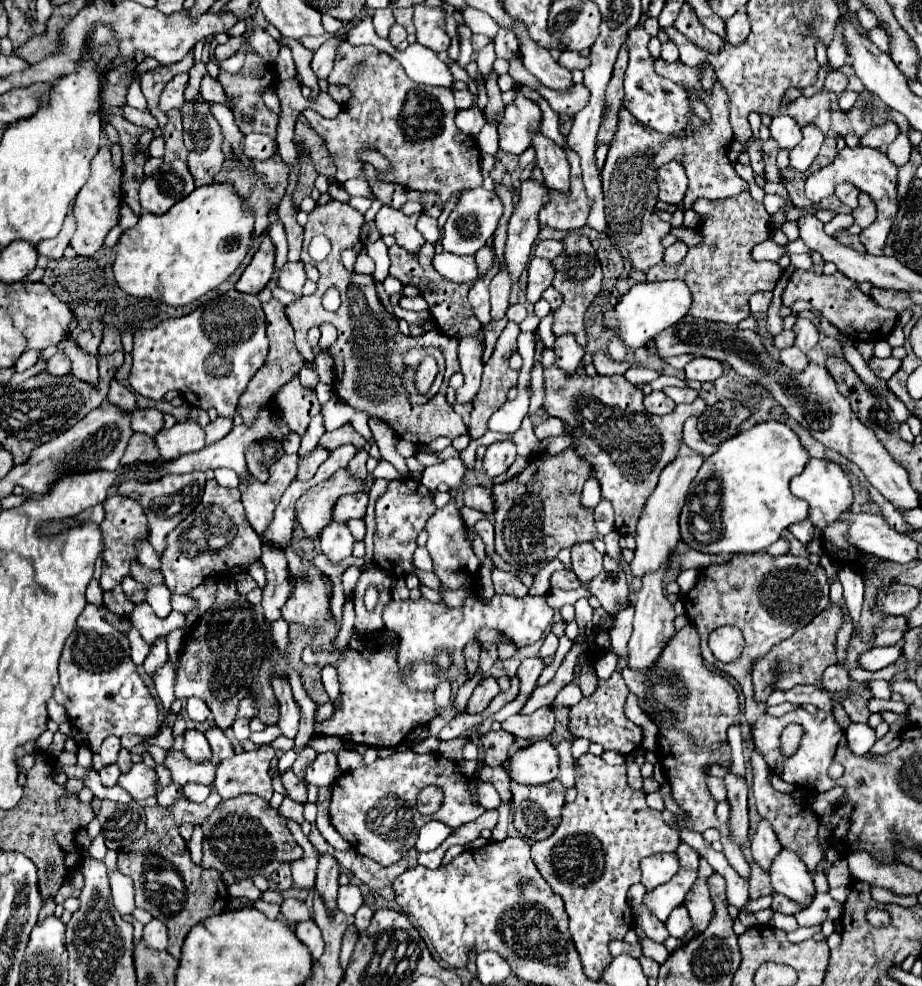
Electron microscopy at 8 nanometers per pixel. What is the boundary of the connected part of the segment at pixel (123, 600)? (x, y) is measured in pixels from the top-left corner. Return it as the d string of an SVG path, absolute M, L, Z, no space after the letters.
M116 586L110 592L104 592L104 606L120 618L130 618L132 610L134 610L134 604L126 598L126 594L122 592L120 586Z

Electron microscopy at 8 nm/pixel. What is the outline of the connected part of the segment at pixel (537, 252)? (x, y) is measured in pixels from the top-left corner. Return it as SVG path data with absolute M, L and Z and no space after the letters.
M542 240L536 244L534 248L534 256L540 256L540 258L546 258L546 260L552 260L554 256L558 256L562 252L562 242L560 240Z

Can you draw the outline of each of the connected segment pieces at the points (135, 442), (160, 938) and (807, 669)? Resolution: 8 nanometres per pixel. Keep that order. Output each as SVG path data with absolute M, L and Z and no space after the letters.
M132 434L126 452L120 460L120 466L128 466L132 462L156 462L158 460L158 450L154 446L154 440L148 434Z
M150 920L146 926L144 926L144 934L142 938L148 942L150 948L154 950L166 950L168 948L168 928L164 926L164 922L160 920Z
M830 604L824 612L820 612L816 616L816 620L812 620L812 624L806 624L802 630L798 630L796 634L792 634L788 640L780 642L778 646L774 646L754 668L752 672L752 682L754 682L754 696L756 702L766 702L768 696L774 690L790 690L796 684L818 684L820 686L820 678L822 672L836 664L836 632L842 624L842 610L836 604Z

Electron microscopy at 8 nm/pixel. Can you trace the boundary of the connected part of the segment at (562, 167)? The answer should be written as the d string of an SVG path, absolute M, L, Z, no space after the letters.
M532 132L532 148L536 150L536 164L544 172L544 180L558 192L568 192L570 166L564 150L546 138L542 132Z

